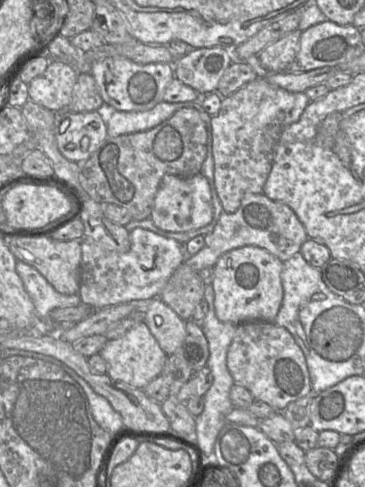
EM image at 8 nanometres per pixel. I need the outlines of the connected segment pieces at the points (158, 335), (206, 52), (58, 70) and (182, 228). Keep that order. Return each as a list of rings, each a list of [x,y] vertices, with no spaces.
[[[154,298],[150,301],[129,301],[129,302],[140,302],[140,308],[139,309],[143,309],[144,311],[144,323],[147,325],[149,331],[151,332],[151,334],[153,335],[153,337],[155,338],[155,340],[157,341],[158,345],[160,346],[160,348],[164,351],[164,353],[168,356],[171,355],[172,353],[174,353],[183,343],[185,337],[186,337],[186,330],[185,330],[185,322],[184,320],[182,320],[168,305],[166,305],[160,298]]]
[[[221,47],[194,48],[185,55],[178,57],[173,62],[174,77],[187,86],[193,88],[199,95],[198,103],[201,105],[201,98],[209,93],[216,92],[218,83],[231,65],[232,60],[229,53]]]
[[[50,60],[43,74],[28,84],[29,99],[55,113],[62,112],[71,102],[78,71],[60,60]]]
[[[201,173],[191,177],[165,175],[156,192],[150,219],[167,232],[187,232],[208,225],[213,219],[213,206],[208,180]]]

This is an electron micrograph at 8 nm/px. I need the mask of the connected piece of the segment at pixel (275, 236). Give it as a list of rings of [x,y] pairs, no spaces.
[[[264,193],[245,194],[239,208],[233,213],[222,211],[213,231],[204,235],[204,246],[184,263],[193,271],[213,267],[220,256],[243,246],[262,248],[283,263],[300,251],[308,239],[306,230],[295,212],[286,204],[271,200]]]

